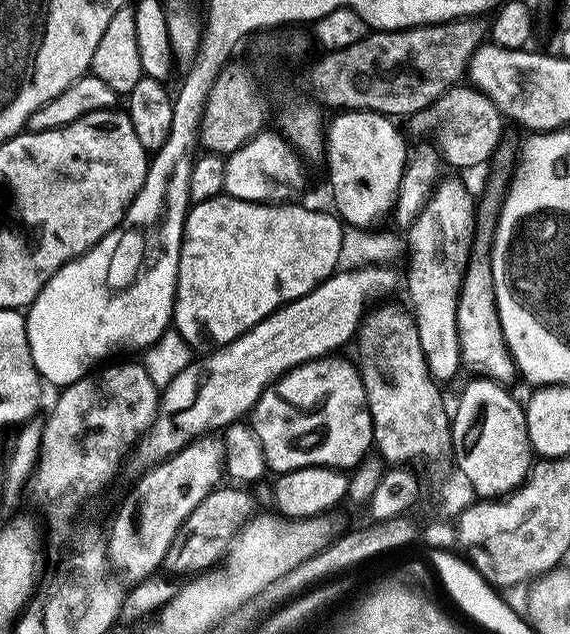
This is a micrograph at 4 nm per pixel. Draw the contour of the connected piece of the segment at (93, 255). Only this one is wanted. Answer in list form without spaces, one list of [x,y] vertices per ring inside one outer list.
[[[168,138],[166,144],[162,144],[160,150],[155,151],[151,155],[148,163],[148,171],[144,177],[142,188],[136,194],[136,199],[128,206],[128,211],[124,214],[124,219],[120,221],[119,226],[115,226],[108,235],[91,250],[87,250],[82,257],[76,258],[72,262],[66,263],[56,271],[56,275],[43,286],[38,292],[38,296],[32,301],[32,305],[26,310],[26,325],[28,328],[28,343],[30,344],[30,352],[32,353],[32,362],[36,366],[36,371],[39,372],[41,379],[45,383],[53,382],[57,388],[65,388],[71,385],[72,382],[78,381],[85,377],[93,368],[95,362],[100,362],[103,358],[108,358],[111,354],[116,354],[119,350],[136,350],[147,348],[156,342],[170,326],[170,315],[172,313],[172,303],[176,294],[176,264],[180,258],[180,243],[184,237],[184,220],[185,217],[172,212],[166,205],[166,190],[170,185],[170,180],[180,180],[180,182],[188,181],[189,167],[186,163],[189,161],[190,154],[174,154],[168,148],[174,148],[172,142]]]

